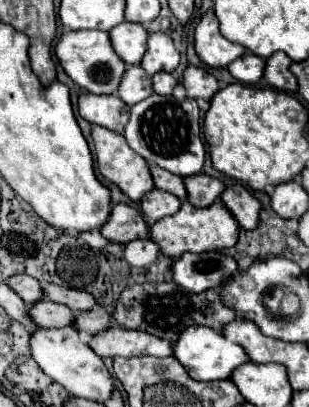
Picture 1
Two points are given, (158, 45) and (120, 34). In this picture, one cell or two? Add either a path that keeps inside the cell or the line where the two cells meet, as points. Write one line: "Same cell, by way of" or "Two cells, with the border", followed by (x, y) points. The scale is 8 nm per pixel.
Two cells, with the border (140, 64), (141, 59), (143, 59), (145, 53), (147, 52), (147, 43), (150, 34)

